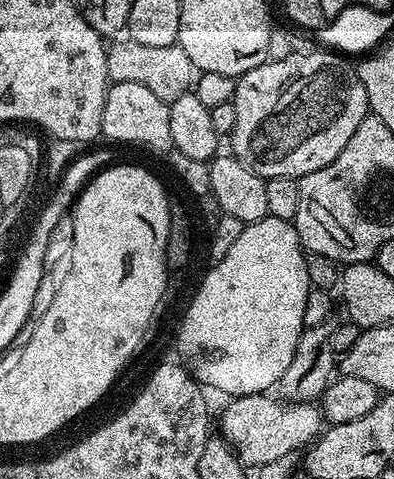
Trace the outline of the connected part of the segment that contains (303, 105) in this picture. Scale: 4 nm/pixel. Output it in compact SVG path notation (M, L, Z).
M295 50L288 58L267 60L265 64L237 77L233 99L236 106L236 126L232 126L228 137L229 151L257 176L307 176L330 164L338 149L342 147L343 137L326 136L326 128L337 122L338 115L350 96L350 87L355 87L356 76L351 65L349 68L342 61L345 59L341 55L330 50L321 51L302 53L301 50Z

